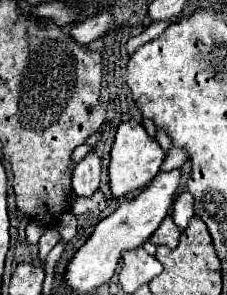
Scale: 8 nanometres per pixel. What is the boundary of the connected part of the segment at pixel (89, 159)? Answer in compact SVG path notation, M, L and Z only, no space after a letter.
M92 148L92 152L86 154L86 158L82 162L78 162L78 166L74 168L72 174L72 188L78 196L92 196L98 190L100 184L100 156L96 152L96 148Z

